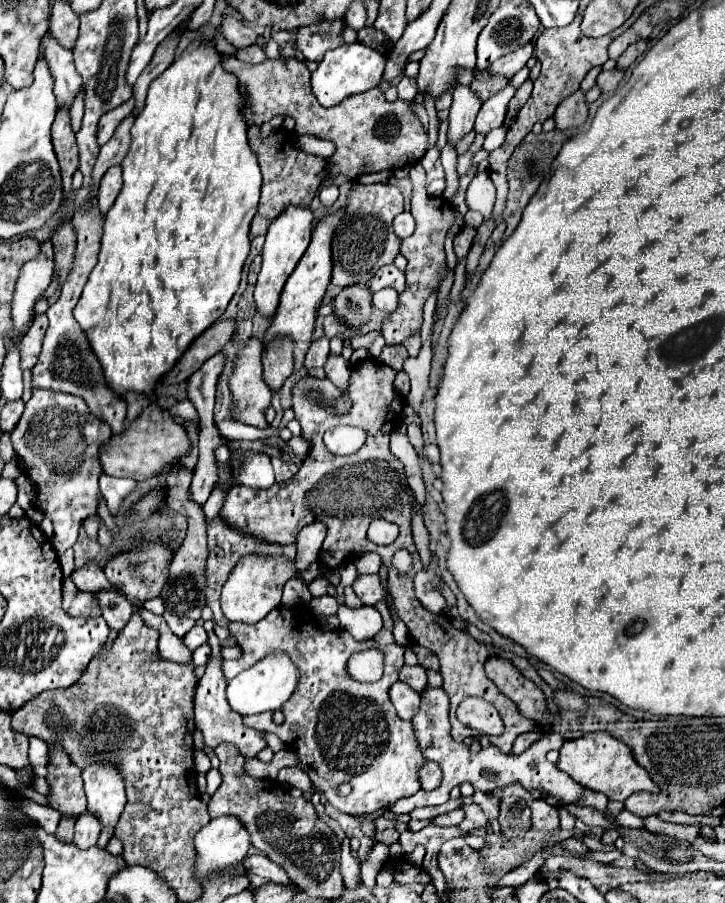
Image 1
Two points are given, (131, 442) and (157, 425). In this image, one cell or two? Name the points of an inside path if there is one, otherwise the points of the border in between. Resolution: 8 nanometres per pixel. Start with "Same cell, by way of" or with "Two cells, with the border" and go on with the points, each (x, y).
Same cell, by way of (147, 436)

